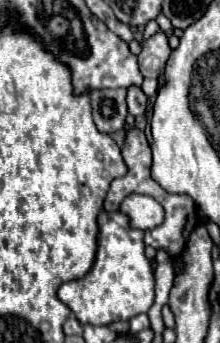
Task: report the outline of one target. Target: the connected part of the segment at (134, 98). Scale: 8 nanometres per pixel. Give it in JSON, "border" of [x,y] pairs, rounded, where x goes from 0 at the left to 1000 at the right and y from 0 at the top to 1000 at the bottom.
{"border":[[[595,251],[577,262],[577,303],[586,303],[586,327],[605,338],[641,338],[659,327],[659,309],[668,309],[668,280],[650,274],[641,257]]]}

